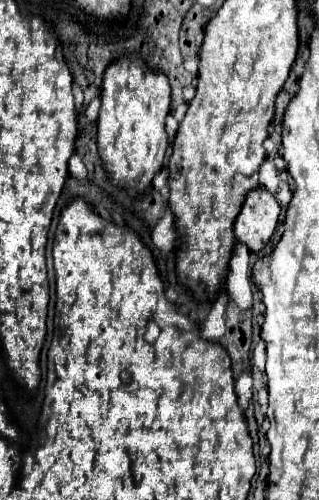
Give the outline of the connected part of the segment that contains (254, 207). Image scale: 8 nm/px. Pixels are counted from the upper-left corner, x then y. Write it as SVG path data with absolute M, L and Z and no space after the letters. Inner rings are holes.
M259 187L255 191L249 191L241 213L235 219L237 241L247 245L251 253L261 251L277 227L279 213L279 203L267 189Z

